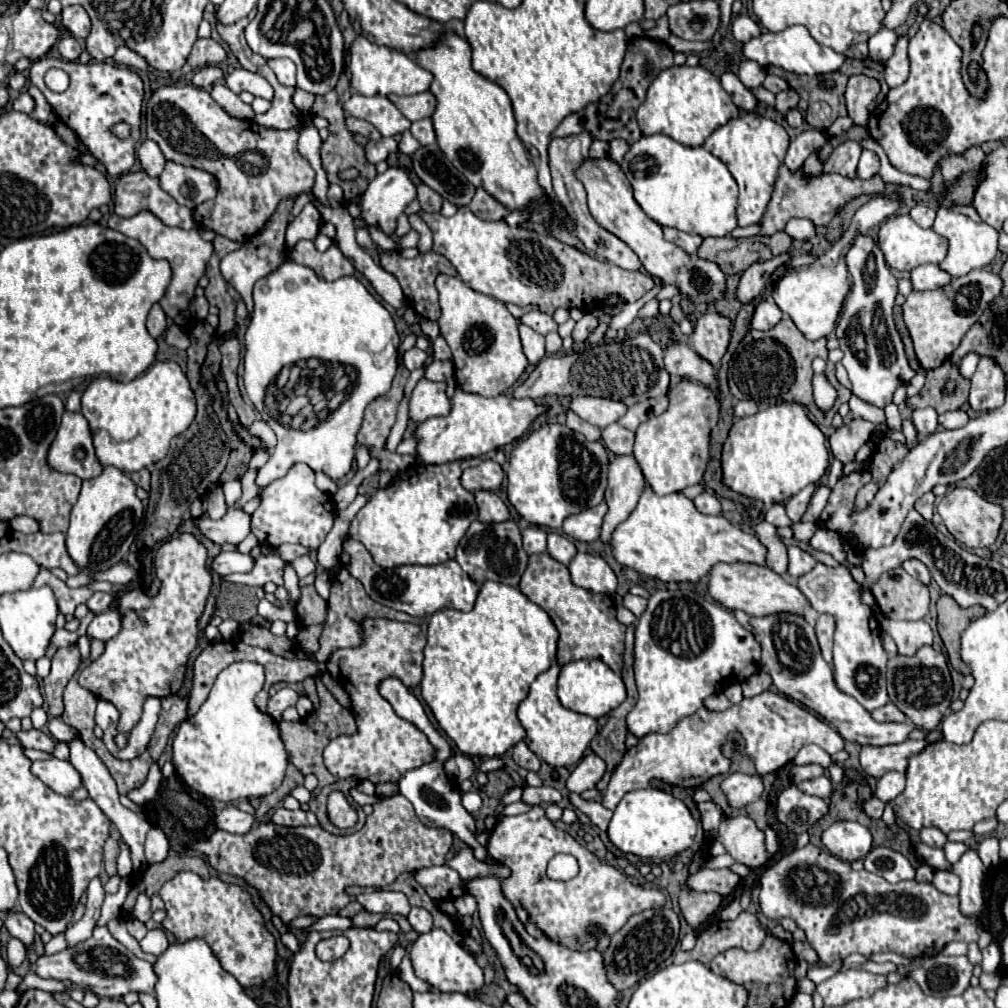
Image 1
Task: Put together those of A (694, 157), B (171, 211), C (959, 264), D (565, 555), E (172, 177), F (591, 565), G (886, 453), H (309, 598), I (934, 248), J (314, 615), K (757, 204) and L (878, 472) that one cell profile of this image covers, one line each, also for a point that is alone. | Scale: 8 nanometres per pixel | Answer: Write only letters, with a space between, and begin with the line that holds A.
A
B
C
D
E
F
G L
H J
I
K

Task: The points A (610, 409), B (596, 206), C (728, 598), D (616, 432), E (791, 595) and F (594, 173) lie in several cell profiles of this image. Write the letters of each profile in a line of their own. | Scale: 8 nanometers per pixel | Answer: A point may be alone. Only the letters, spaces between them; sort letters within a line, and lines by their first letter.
A
B F
C E
D

